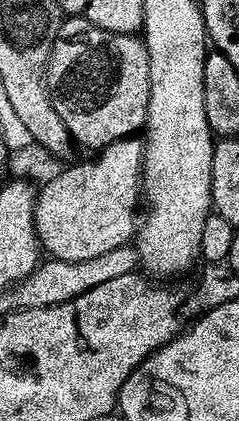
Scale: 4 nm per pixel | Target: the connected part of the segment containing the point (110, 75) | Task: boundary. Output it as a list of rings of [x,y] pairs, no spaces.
[[[84,17],[66,18],[57,31],[57,39],[53,42],[47,82],[55,109],[59,117],[63,117],[63,125],[67,125],[70,136],[76,142],[78,139],[85,147],[106,147],[120,139],[136,136],[145,126],[151,93],[151,65],[144,38],[99,29],[99,25],[91,25],[91,21]]]

